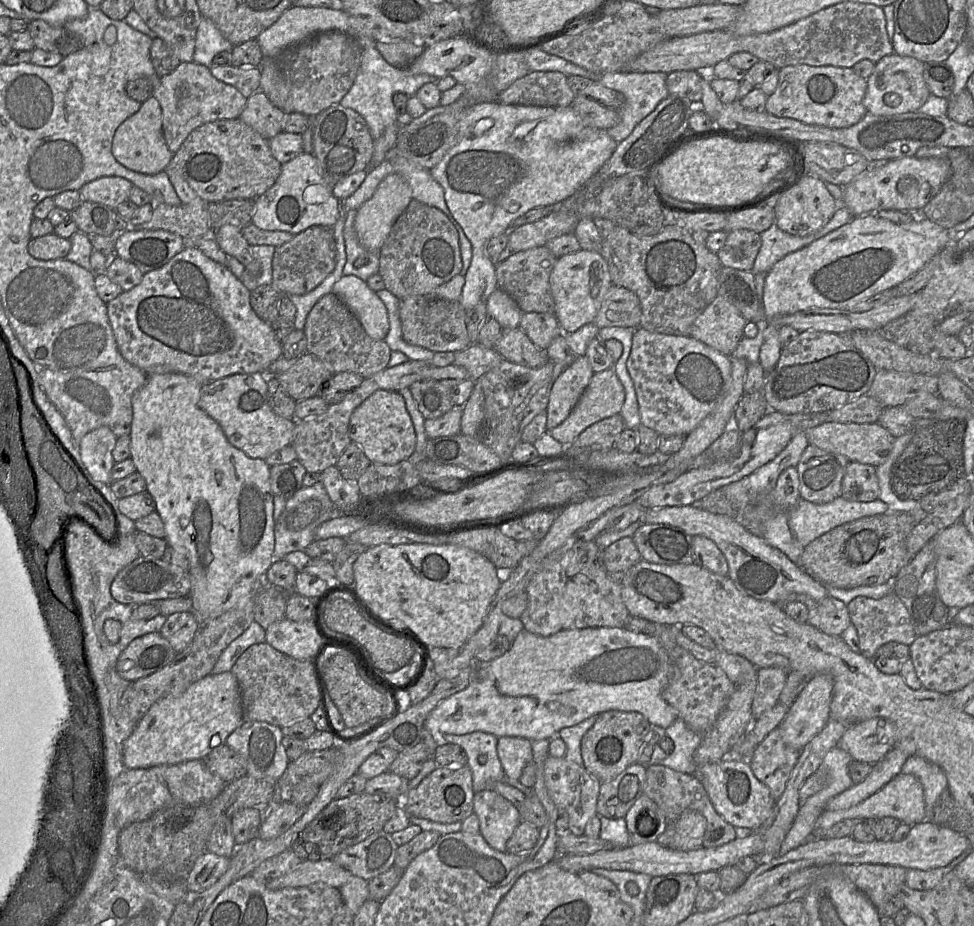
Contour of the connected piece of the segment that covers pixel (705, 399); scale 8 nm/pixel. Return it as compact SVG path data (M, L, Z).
M638 327L626 366L634 384L641 424L659 435L686 437L721 405L731 386L731 358L689 336L653 333Z

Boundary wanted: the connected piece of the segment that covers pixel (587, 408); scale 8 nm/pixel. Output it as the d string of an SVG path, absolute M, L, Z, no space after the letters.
M614 370L594 373L568 417L549 433L558 442L572 445L589 426L621 412L625 390Z

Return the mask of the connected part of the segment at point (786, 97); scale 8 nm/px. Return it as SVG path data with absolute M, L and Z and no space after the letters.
M799 64L779 69L778 85L765 104L764 110L777 117L787 117L806 124L829 128L847 128L858 123L868 112L863 100L867 90L867 79L857 75L852 68L834 66L809 66Z

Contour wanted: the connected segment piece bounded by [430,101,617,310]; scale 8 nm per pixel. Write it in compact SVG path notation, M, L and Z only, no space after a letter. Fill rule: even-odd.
M475 103L461 113L457 131L457 142L430 173L442 186L451 215L471 243L471 263L459 299L468 310L497 286L496 264L485 254L487 241L509 232L513 221L529 210L560 205L572 196L611 157L617 142L608 131L585 126L572 106ZM485 118L493 119L493 125L479 133L477 122Z

